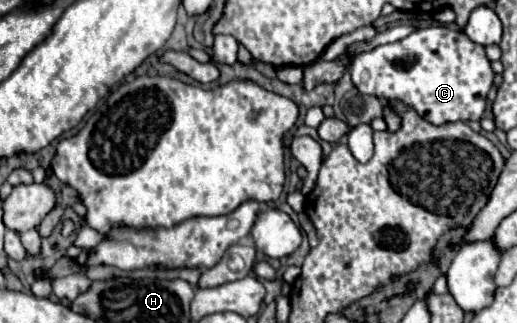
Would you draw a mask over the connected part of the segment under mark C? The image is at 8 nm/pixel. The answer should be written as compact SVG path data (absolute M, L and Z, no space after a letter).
M442 24L414 30L404 40L358 54L350 66L350 74L362 94L402 100L432 124L480 120L494 80L484 46L470 42L464 32Z

